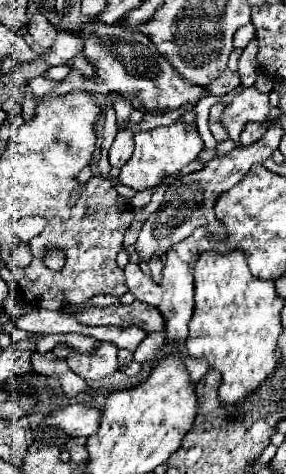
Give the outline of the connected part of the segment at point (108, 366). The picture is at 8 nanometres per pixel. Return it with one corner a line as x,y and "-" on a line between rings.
102,341
100,347
90,355
72,351
66,357
66,363
76,375
80,375
86,381
88,379
104,379
104,377
114,375
120,369
118,361
116,361
116,353
118,353
118,349
112,343

